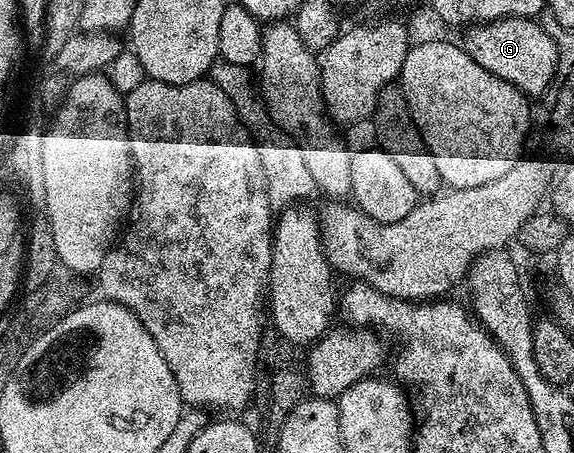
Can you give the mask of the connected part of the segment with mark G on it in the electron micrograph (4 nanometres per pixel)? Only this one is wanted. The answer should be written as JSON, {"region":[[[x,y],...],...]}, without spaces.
{"region":[[[508,16],[502,20],[493,20],[490,24],[475,24],[464,29],[463,47],[483,70],[491,70],[495,78],[503,78],[511,86],[515,86],[526,98],[541,96],[549,88],[553,76],[558,75],[557,47],[543,30],[536,19],[528,16]]]}

